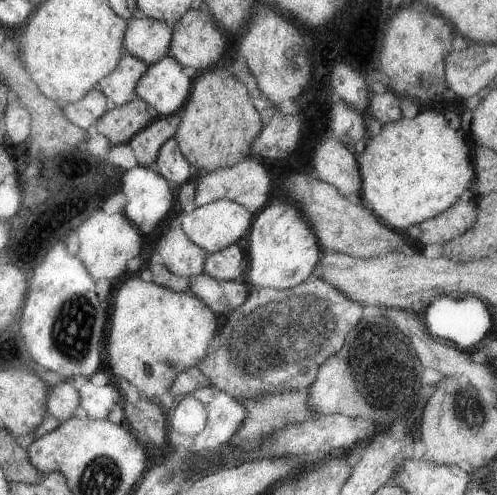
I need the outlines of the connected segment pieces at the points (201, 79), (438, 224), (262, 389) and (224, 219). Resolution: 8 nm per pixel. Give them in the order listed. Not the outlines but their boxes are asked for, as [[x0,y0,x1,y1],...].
[[175,69,264,178],[417,200,478,246],[199,276,367,399],[178,199,254,255]]

